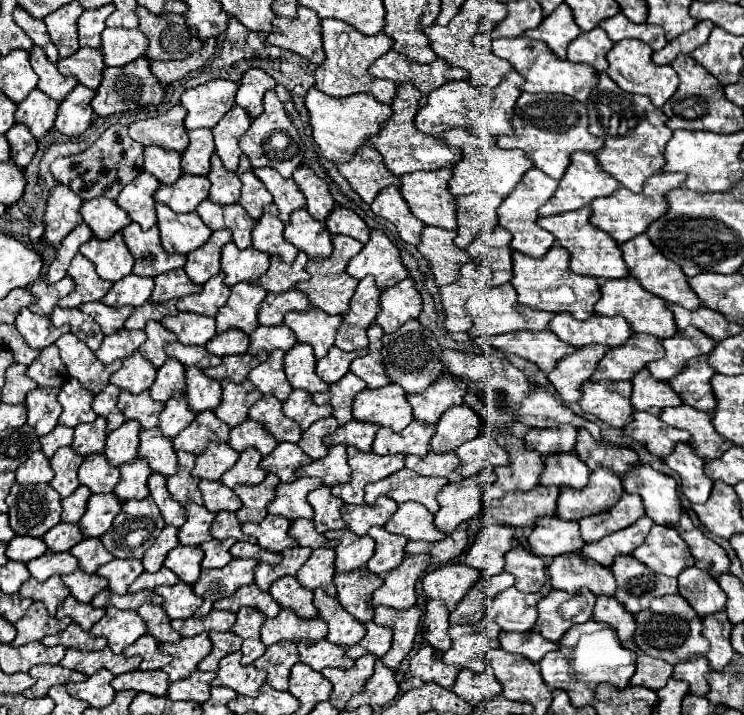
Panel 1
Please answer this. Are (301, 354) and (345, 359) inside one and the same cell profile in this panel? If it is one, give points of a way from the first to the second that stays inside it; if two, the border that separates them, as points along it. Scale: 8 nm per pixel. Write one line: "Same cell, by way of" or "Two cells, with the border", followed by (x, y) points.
Two cells, with the border (317, 360), (315, 366), (316, 375), (329, 386)

